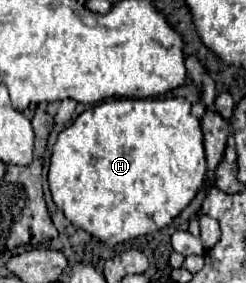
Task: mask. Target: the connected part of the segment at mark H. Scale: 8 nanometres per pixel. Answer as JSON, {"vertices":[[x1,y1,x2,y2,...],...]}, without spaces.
{"vertices":[[166,97,166,99,114,99,114,101,104,101,94,107,88,107,84,113,78,115,78,119,70,127,66,127,58,135,58,141,52,149,48,181,50,181,52,199,68,221,72,221,76,227,84,229,86,233,94,235,106,245,118,245,128,239,136,239,140,235,156,233,162,227,170,225,172,219,178,217,180,211,196,197,198,189,204,185,204,175,206,175,206,155,204,155,204,139,202,139,200,121,192,115,190,103,184,97]]}

